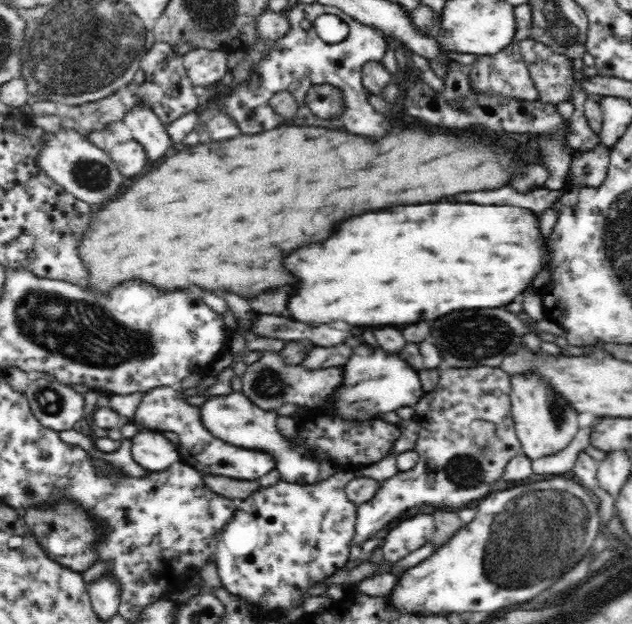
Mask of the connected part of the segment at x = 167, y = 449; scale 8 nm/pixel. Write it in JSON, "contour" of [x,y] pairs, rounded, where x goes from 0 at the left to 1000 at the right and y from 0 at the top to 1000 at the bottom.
{"contour":[[[218,692],[207,708],[209,734],[231,753],[250,756],[285,740],[280,713],[250,692]]]}

